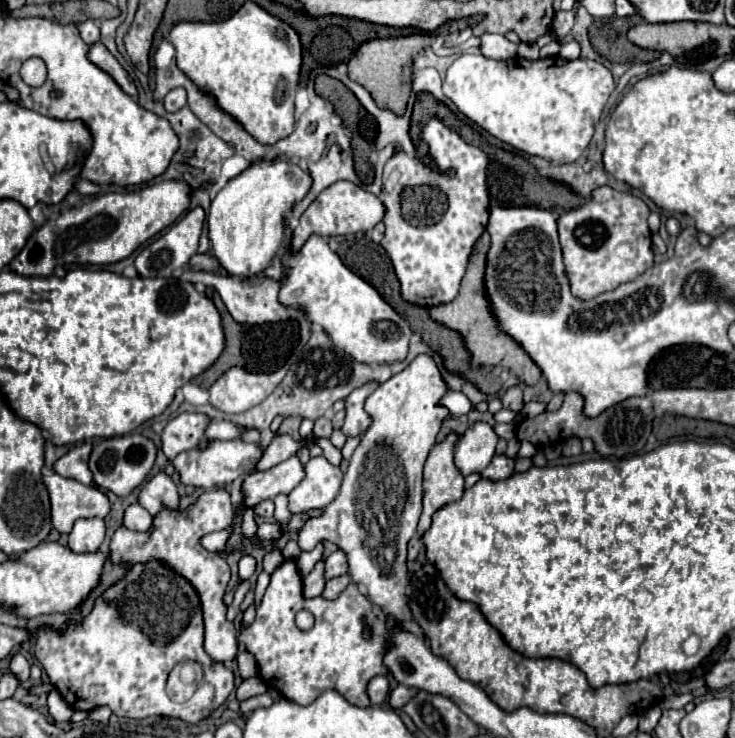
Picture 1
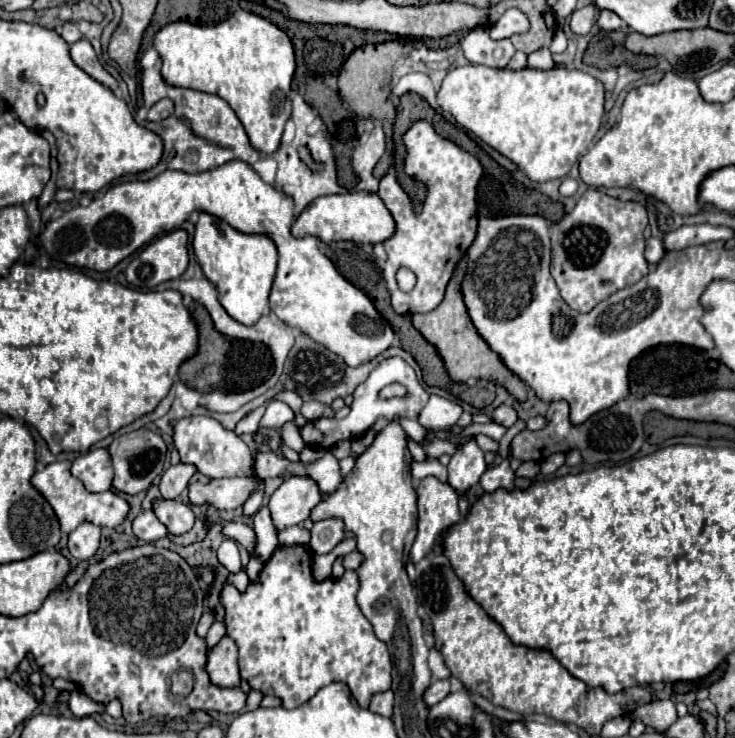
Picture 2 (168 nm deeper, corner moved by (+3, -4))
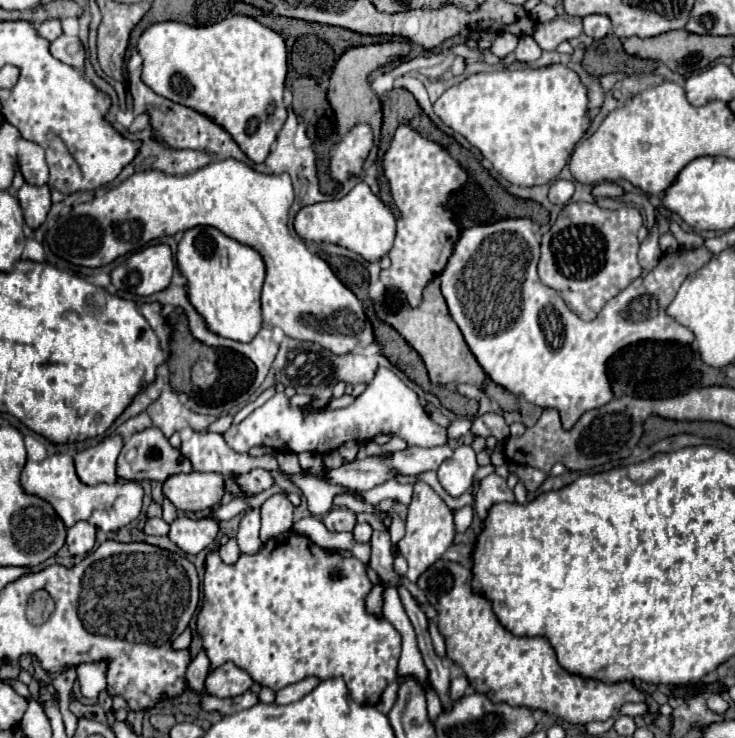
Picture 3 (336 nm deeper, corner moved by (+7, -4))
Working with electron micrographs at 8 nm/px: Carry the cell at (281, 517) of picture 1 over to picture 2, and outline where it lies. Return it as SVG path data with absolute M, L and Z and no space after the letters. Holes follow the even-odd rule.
M292 526L286 528L284 532L278 532L280 544L308 544L310 542L310 532L302 526Z

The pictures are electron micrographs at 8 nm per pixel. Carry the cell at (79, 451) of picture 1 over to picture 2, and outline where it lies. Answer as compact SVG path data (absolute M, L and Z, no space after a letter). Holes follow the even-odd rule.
M94 448L82 456L78 456L72 462L70 470L82 484L88 488L88 492L104 492L112 488L112 460L106 448Z

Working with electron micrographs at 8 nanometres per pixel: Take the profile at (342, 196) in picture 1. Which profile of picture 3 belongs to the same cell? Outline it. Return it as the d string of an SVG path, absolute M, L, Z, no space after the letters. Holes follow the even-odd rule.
M358 182L344 198L316 202L308 208L302 208L294 218L294 230L302 240L310 242L332 242L352 252L364 256L368 262L378 262L392 248L396 236L396 220L394 214L386 208L386 204L372 194L366 182Z

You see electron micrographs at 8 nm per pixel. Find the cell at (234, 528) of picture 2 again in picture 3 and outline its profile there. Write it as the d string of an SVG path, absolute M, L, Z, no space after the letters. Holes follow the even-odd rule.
M176 516L170 524L168 538L186 554L198 554L210 546L218 536L216 520L190 520L188 516Z

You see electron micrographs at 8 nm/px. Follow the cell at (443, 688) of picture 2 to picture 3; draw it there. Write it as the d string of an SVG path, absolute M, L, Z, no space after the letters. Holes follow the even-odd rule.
M464 676L452 678L452 684L450 684L450 700L460 700L466 694L466 688L468 688L468 680Z

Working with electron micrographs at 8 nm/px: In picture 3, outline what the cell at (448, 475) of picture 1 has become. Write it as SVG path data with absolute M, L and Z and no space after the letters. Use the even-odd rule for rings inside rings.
M416 482L410 510L408 510L408 518L406 518L406 536L398 542L398 550L408 560L408 574L406 576L410 582L416 582L418 576L446 552L446 548L454 540L454 534L456 534L456 530L454 530L452 510L426 482Z

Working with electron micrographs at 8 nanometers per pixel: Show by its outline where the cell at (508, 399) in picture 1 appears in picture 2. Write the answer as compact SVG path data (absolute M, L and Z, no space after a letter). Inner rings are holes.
M498 406L494 412L492 412L492 422L496 422L496 424L502 424L504 428L510 428L510 426L514 426L514 422L518 420L518 416L516 416L516 412L514 412L514 408L510 408L510 406Z

